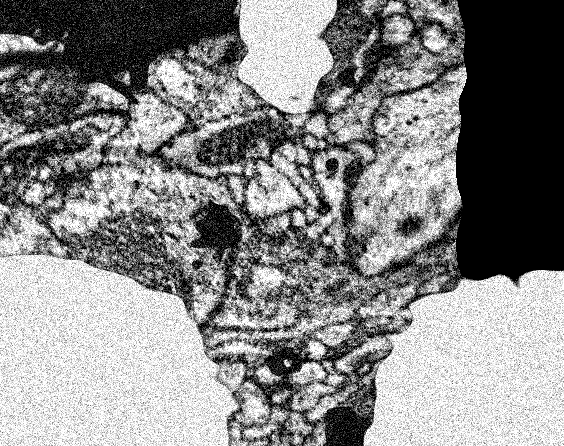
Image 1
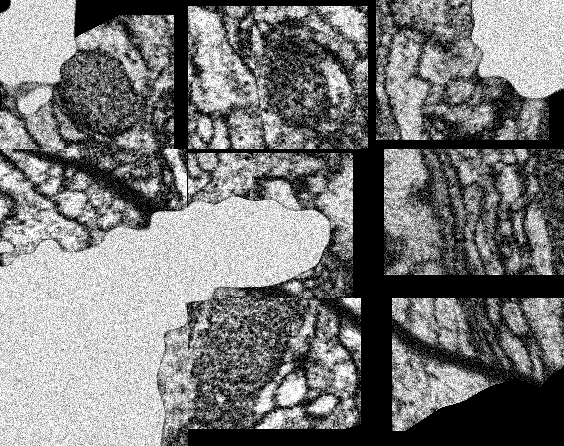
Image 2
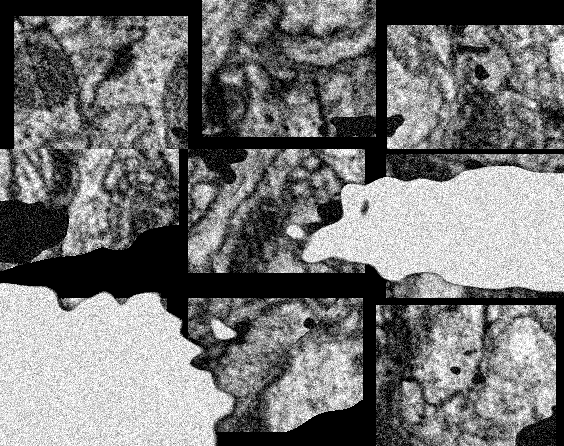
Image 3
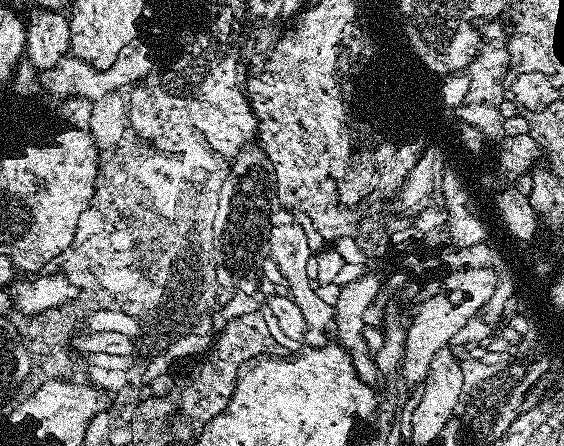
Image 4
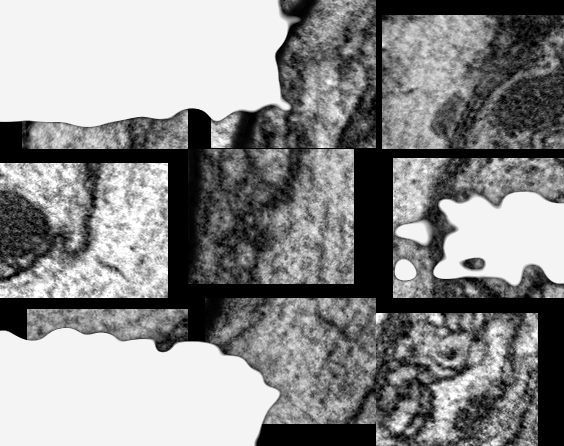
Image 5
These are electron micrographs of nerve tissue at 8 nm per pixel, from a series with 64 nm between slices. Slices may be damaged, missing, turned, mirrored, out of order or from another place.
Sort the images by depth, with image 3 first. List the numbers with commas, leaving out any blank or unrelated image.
3, 4, 1, 2, 5

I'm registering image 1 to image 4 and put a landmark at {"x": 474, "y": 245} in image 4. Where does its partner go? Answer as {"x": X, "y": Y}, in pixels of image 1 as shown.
{"x": 314, "y": 345}

